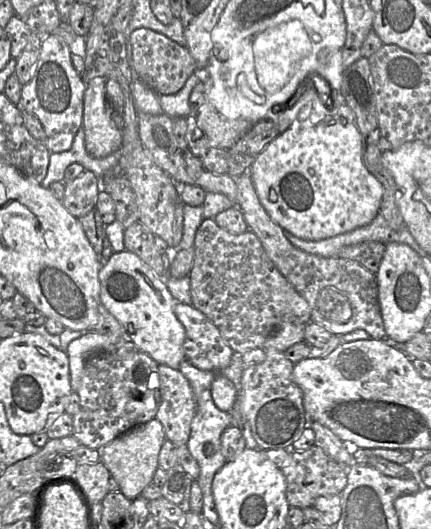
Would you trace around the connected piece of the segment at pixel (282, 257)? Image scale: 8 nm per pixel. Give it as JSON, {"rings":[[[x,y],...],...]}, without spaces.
{"rings":[[[248,171],[236,178],[238,197],[236,204],[252,231],[260,240],[267,256],[297,292],[306,299],[311,322],[316,322],[332,335],[341,335],[362,329],[374,340],[388,337],[378,302],[376,275],[358,262],[346,258],[321,257],[295,247],[286,237],[284,229],[275,223],[260,203]]]}

